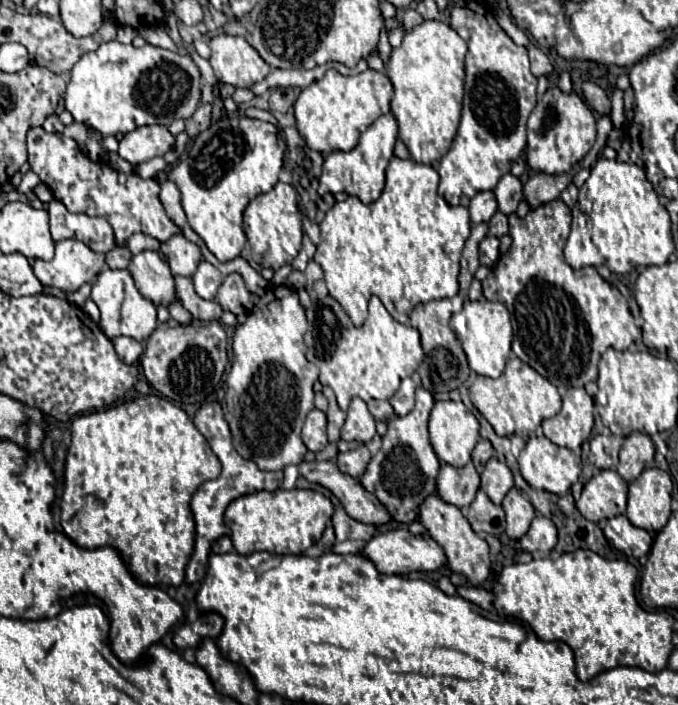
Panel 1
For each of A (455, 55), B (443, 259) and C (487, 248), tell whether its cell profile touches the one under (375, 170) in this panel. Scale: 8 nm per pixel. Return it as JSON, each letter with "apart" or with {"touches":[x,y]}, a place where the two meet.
{"A":{"touches":[396,122]},"B":{"touches":[380,193]},"C":"apart"}

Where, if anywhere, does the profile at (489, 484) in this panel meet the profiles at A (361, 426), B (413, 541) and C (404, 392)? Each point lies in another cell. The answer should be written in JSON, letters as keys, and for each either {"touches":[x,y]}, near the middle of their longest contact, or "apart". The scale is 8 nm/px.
{"A":"apart","B":"apart","C":"apart"}

